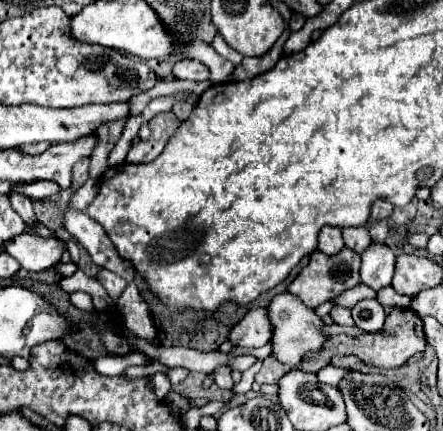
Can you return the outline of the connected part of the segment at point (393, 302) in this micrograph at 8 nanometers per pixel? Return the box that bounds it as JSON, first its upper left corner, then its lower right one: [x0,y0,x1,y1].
[377,286,411,308]

